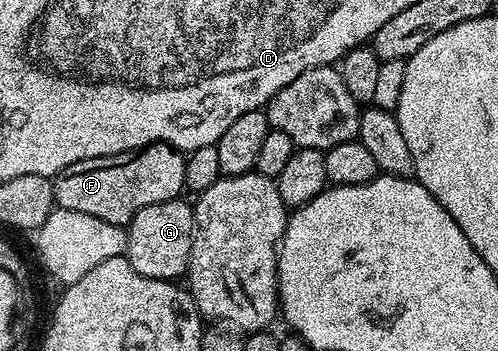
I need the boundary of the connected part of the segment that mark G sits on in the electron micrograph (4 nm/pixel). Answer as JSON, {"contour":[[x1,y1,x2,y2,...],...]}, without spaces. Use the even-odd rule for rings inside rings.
{"contour":[[175,199,164,203,152,203,144,211,136,211,126,229,125,257,148,279,174,281,190,267,192,243,194,242,194,206,186,199]]}

